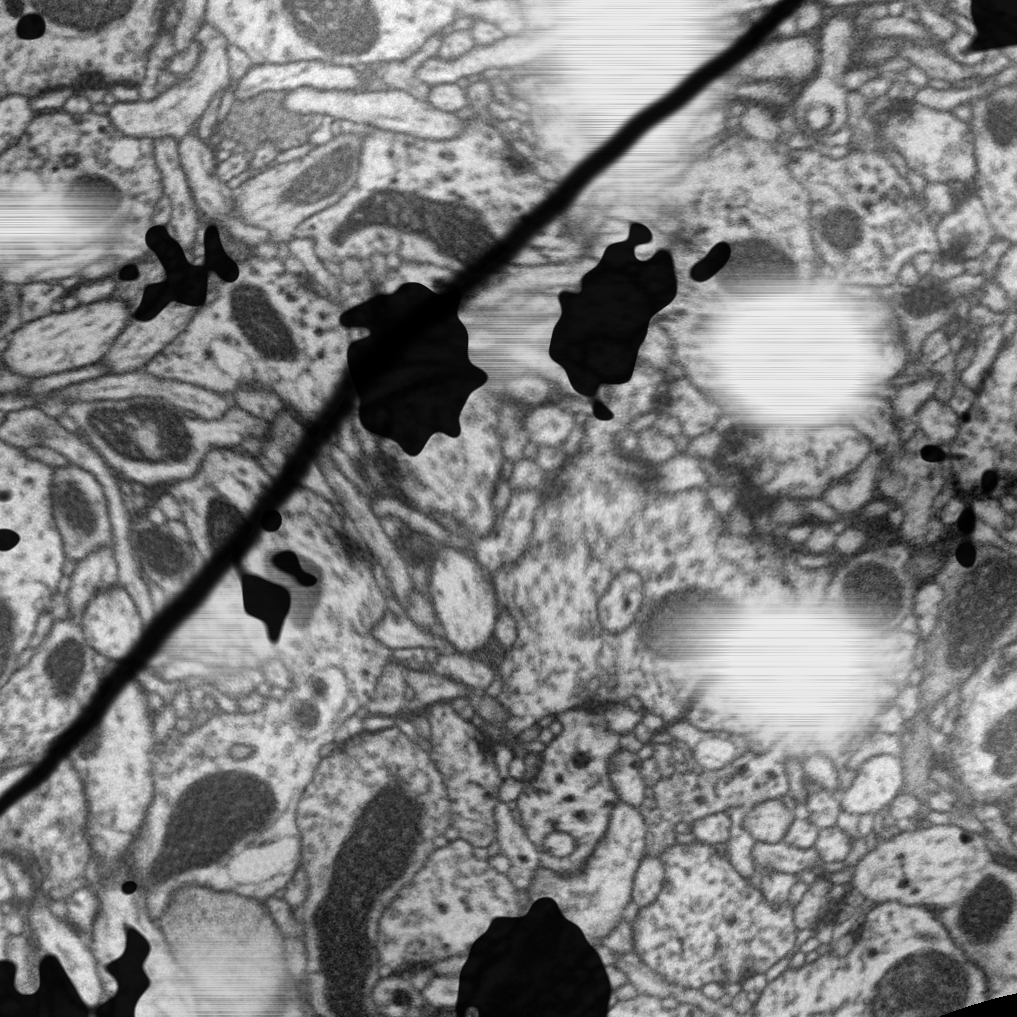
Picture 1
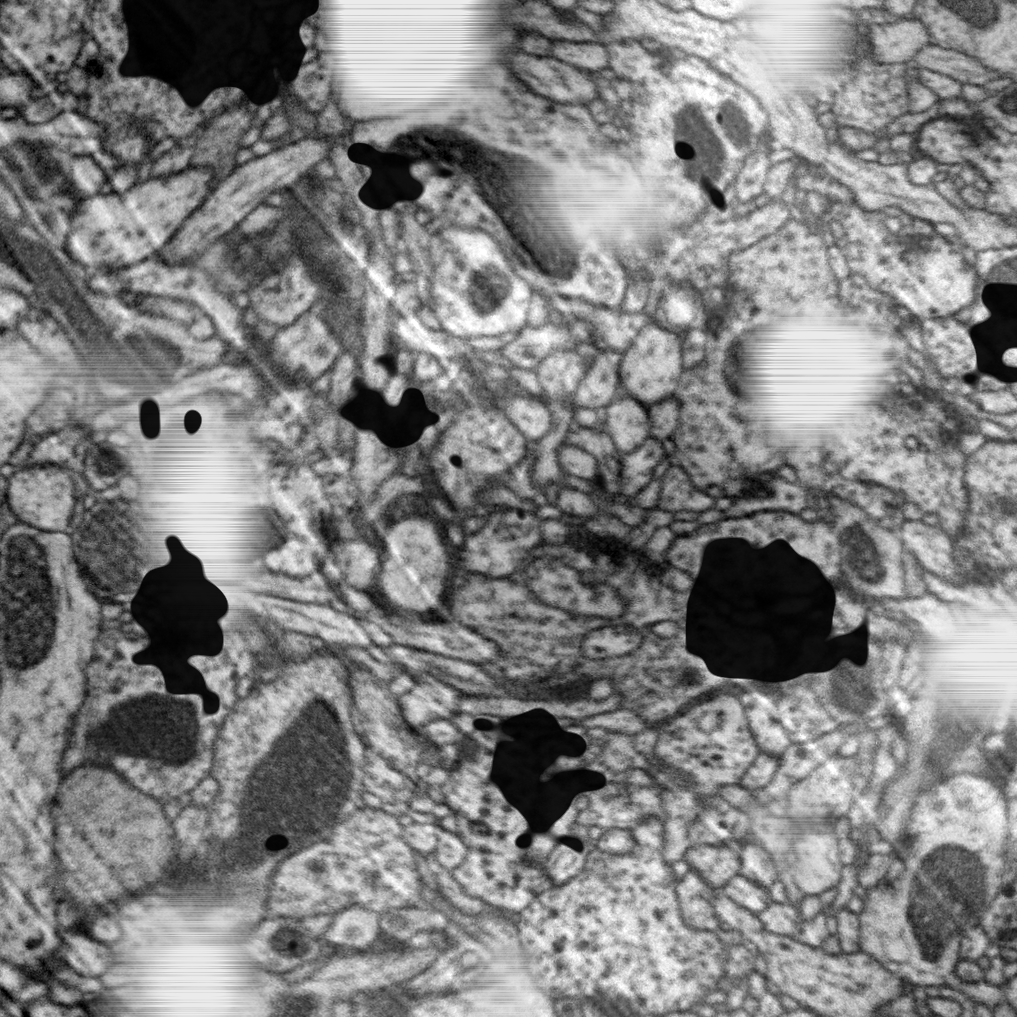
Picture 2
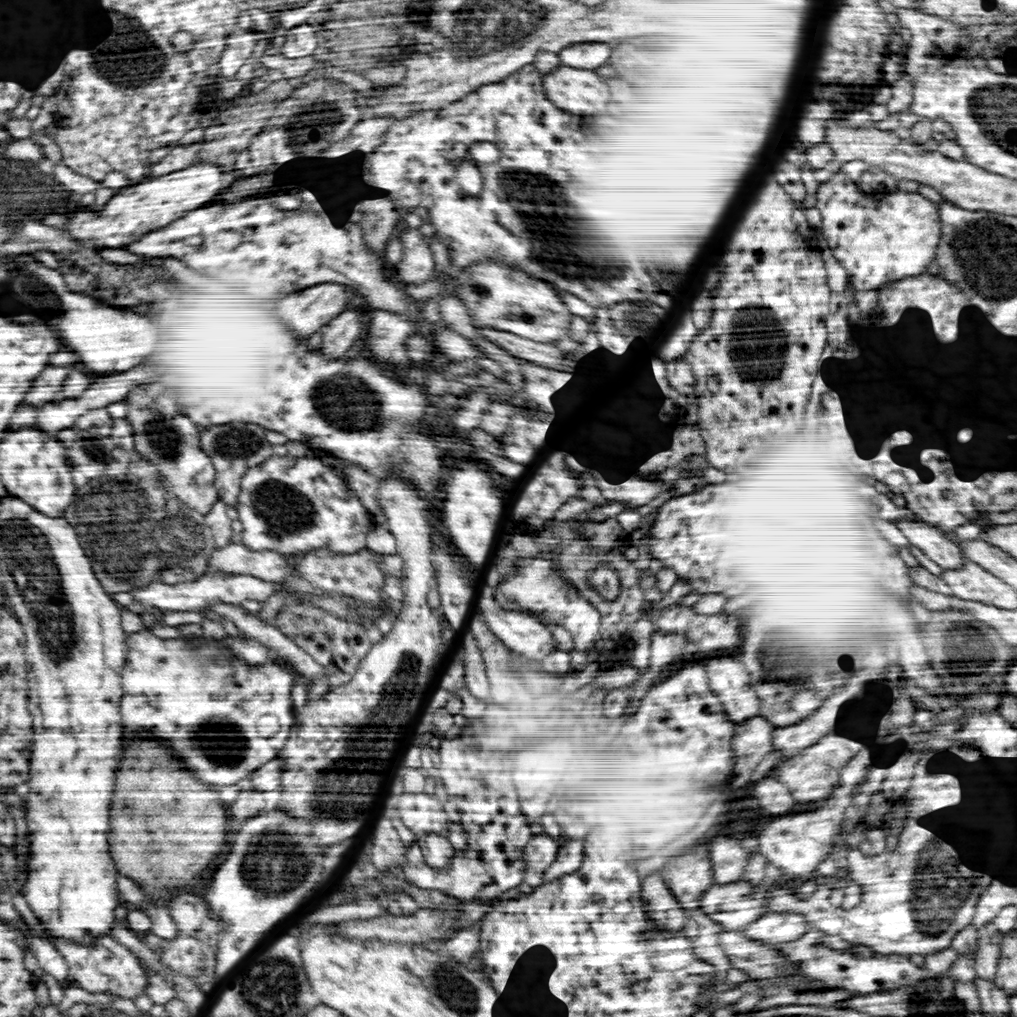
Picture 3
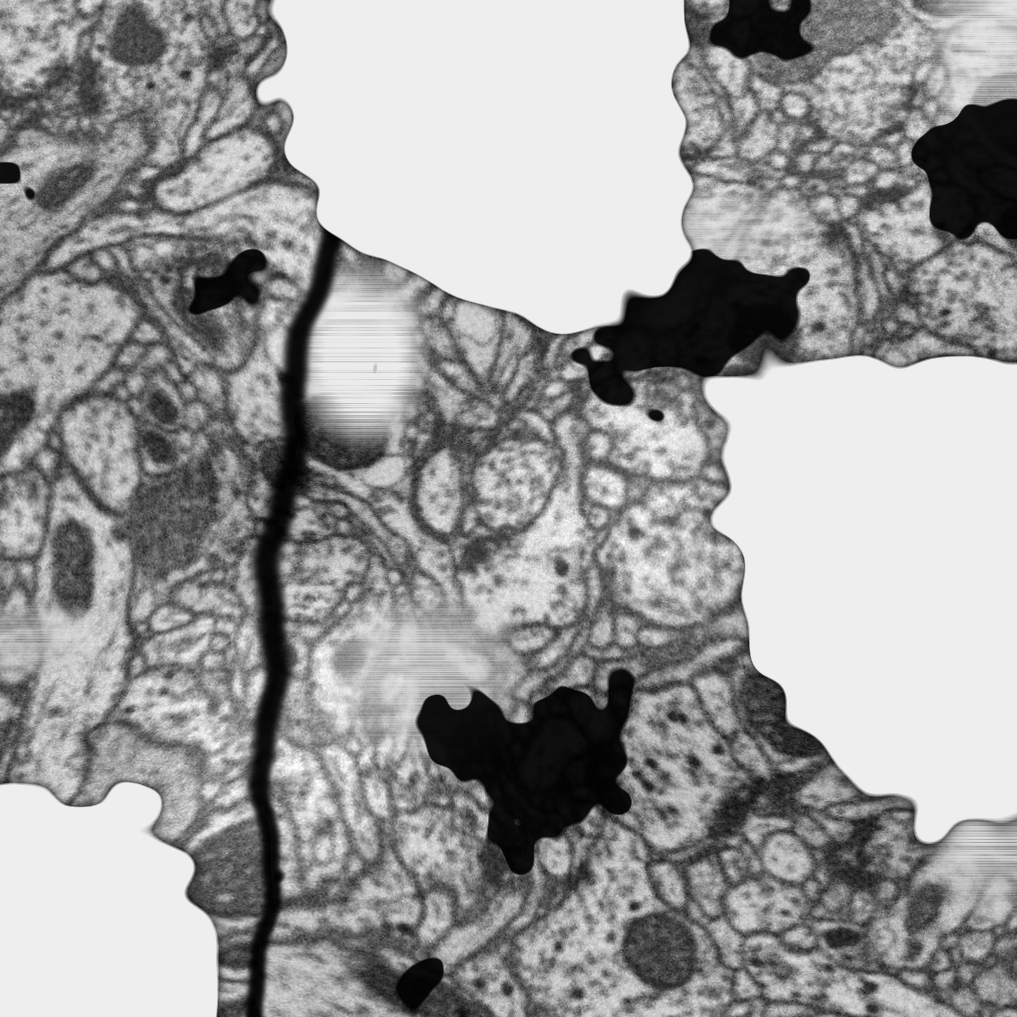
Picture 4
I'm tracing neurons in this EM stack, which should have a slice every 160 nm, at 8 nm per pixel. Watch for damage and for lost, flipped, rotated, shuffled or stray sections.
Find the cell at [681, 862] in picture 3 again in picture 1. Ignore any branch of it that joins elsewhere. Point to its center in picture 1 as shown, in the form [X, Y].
[769, 821]

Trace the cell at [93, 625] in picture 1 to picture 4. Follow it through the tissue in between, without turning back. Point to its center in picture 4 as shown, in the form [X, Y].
[99, 442]

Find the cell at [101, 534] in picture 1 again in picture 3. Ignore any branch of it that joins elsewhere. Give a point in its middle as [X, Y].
[51, 380]

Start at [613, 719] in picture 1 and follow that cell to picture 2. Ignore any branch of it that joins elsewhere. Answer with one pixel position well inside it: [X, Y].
[625, 721]

